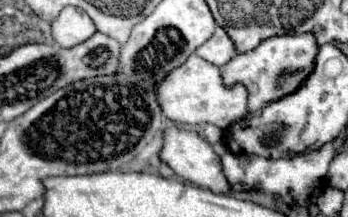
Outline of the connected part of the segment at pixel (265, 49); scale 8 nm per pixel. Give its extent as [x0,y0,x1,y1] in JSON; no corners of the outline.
[222,35,318,113]

